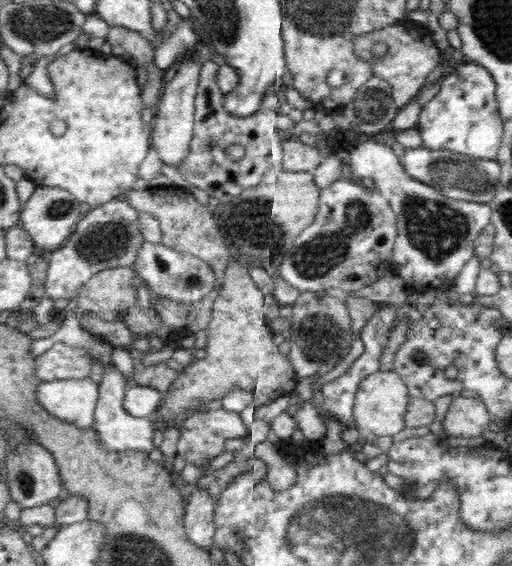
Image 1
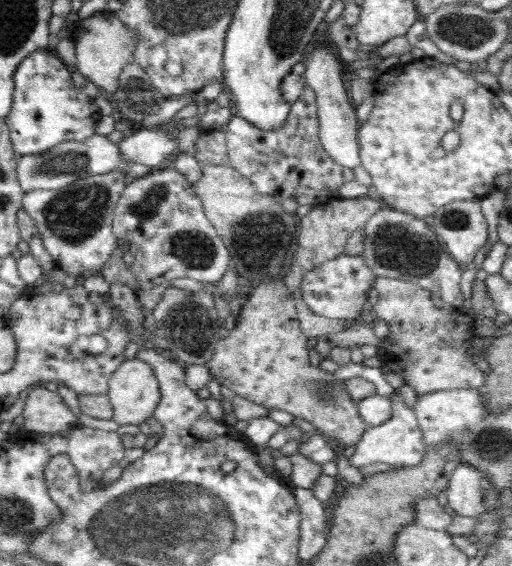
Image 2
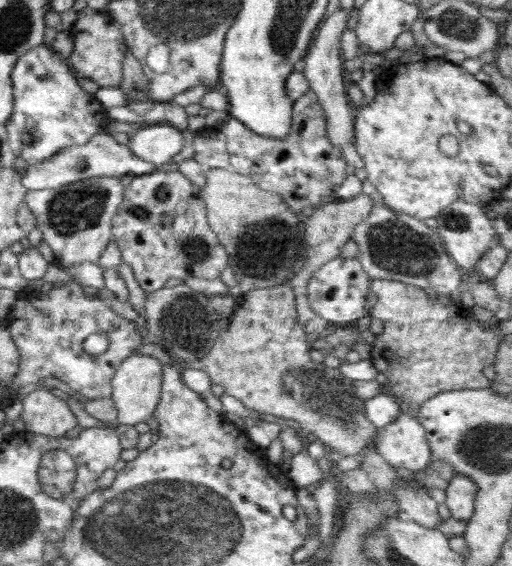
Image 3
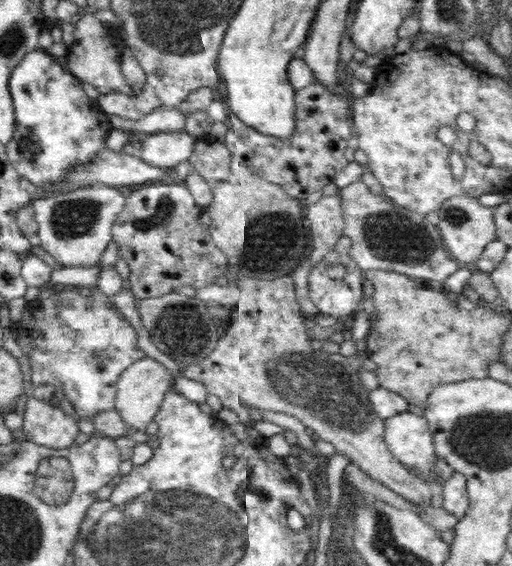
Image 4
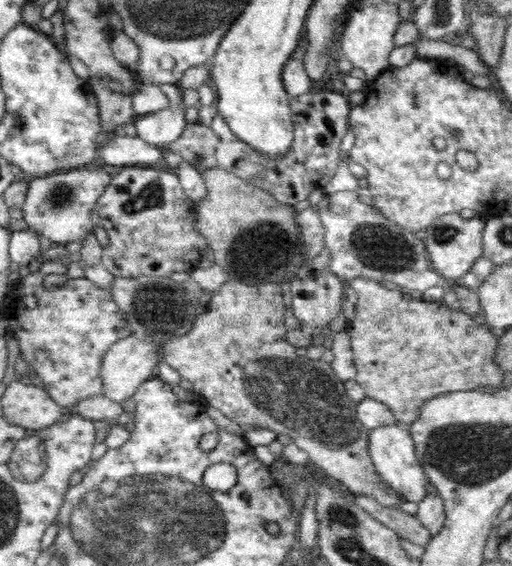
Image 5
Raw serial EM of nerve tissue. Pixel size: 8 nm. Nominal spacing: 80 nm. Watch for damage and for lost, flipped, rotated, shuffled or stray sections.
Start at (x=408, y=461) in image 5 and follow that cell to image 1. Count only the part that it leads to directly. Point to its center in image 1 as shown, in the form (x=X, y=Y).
(x=117, y=430)

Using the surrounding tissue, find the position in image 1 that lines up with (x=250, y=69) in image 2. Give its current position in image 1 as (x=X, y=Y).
(x=261, y=59)

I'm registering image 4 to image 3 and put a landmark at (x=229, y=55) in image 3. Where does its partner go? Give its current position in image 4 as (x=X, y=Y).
(x=228, y=45)

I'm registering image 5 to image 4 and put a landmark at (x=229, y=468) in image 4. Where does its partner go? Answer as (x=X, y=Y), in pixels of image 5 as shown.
(x=207, y=452)

